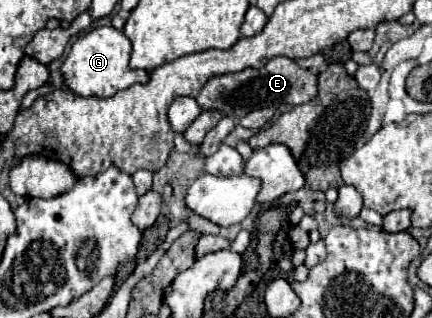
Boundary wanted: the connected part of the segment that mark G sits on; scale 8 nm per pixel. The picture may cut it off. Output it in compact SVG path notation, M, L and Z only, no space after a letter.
M101 26L91 30L89 34L81 36L73 48L67 60L63 62L63 76L69 86L79 96L99 96L109 98L117 94L119 90L125 90L133 84L147 82L149 72L147 70L131 70L129 68L129 56L131 56L131 40L113 26Z

